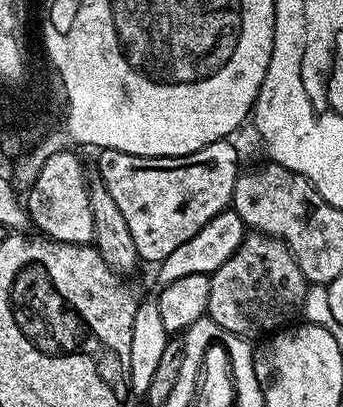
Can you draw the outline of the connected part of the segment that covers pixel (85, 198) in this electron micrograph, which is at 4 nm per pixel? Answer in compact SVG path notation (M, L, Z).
M72 150L60 151L46 160L37 179L27 187L26 209L31 225L37 226L43 237L54 242L86 246L94 236L94 212L90 212L90 178L84 175L78 154Z

